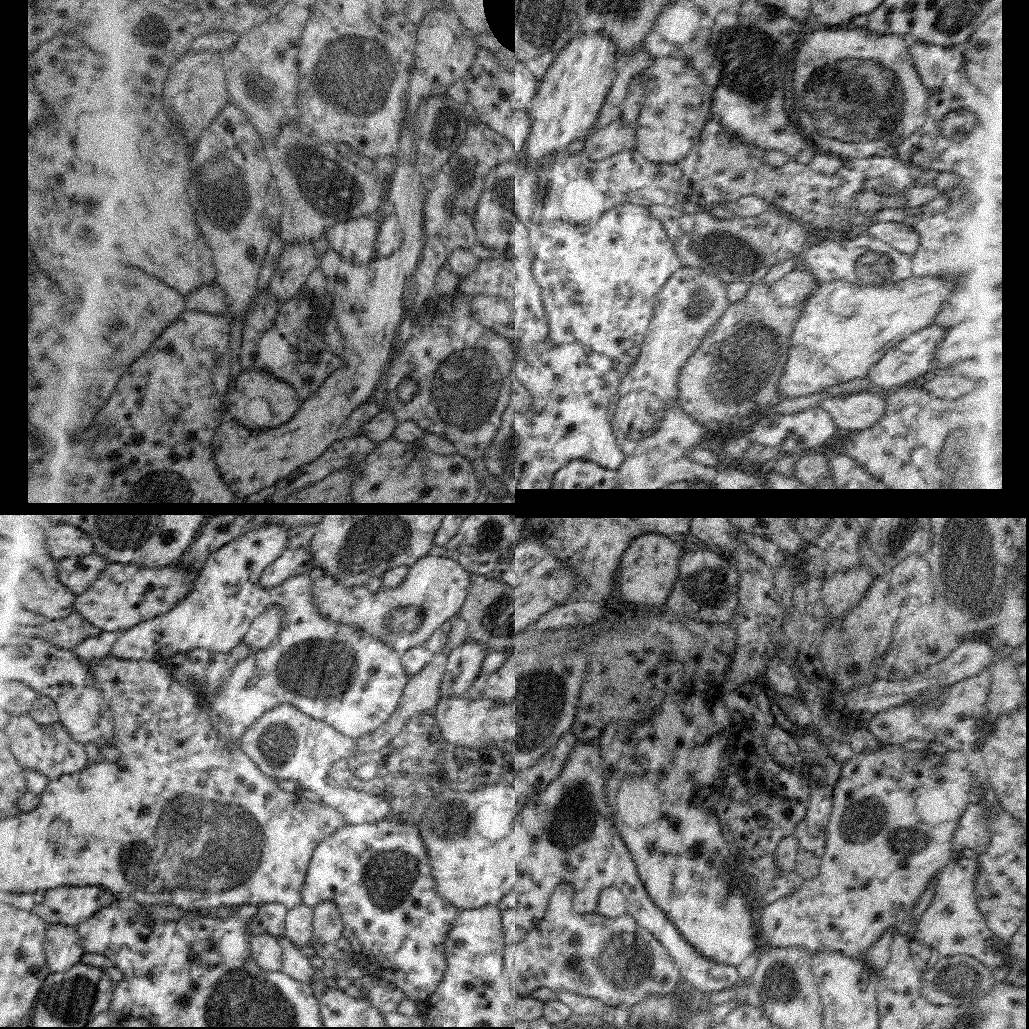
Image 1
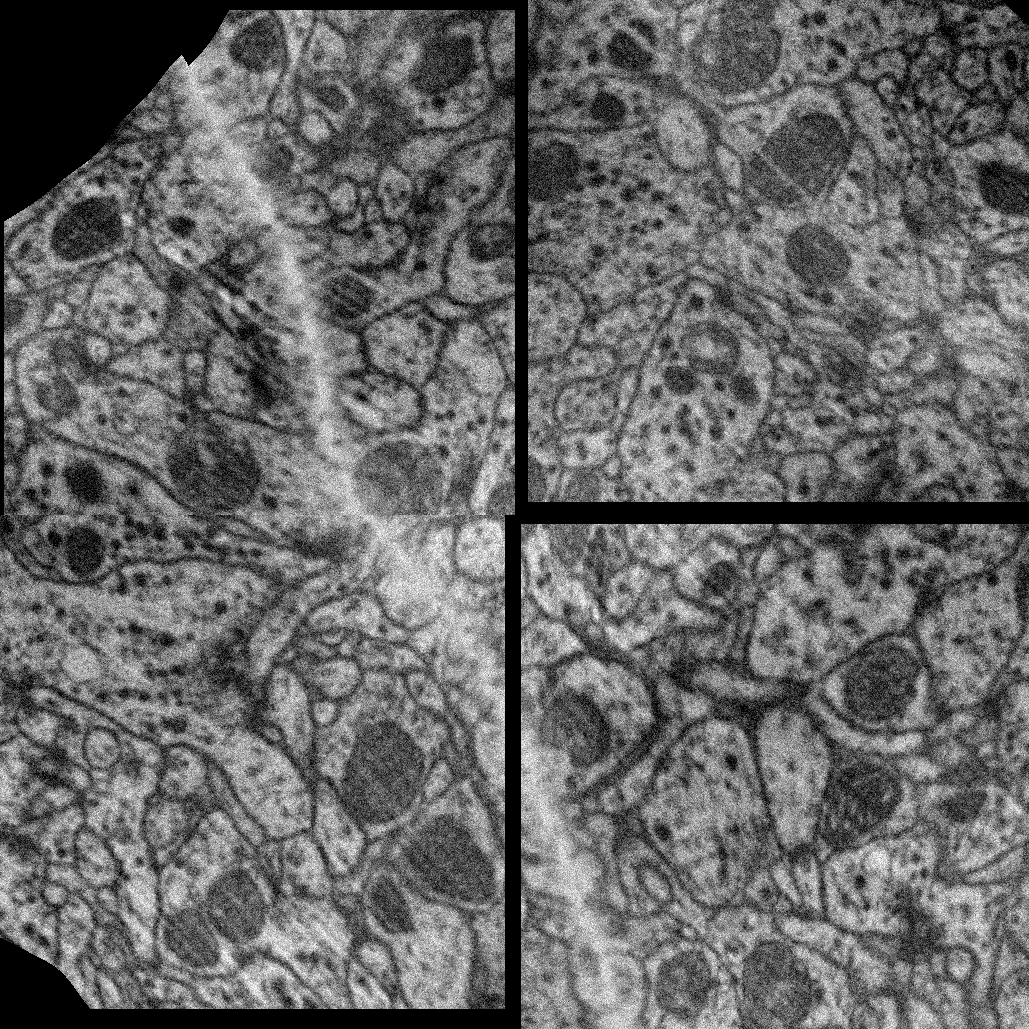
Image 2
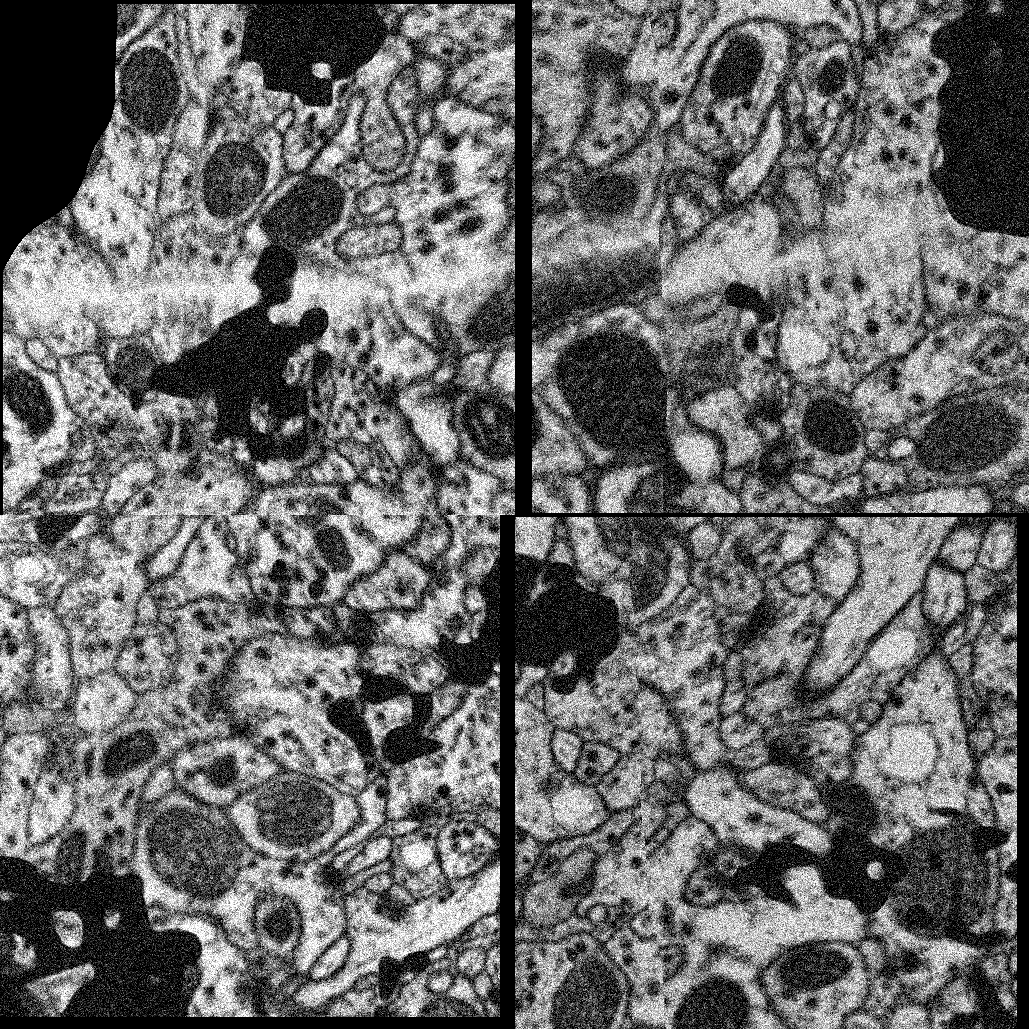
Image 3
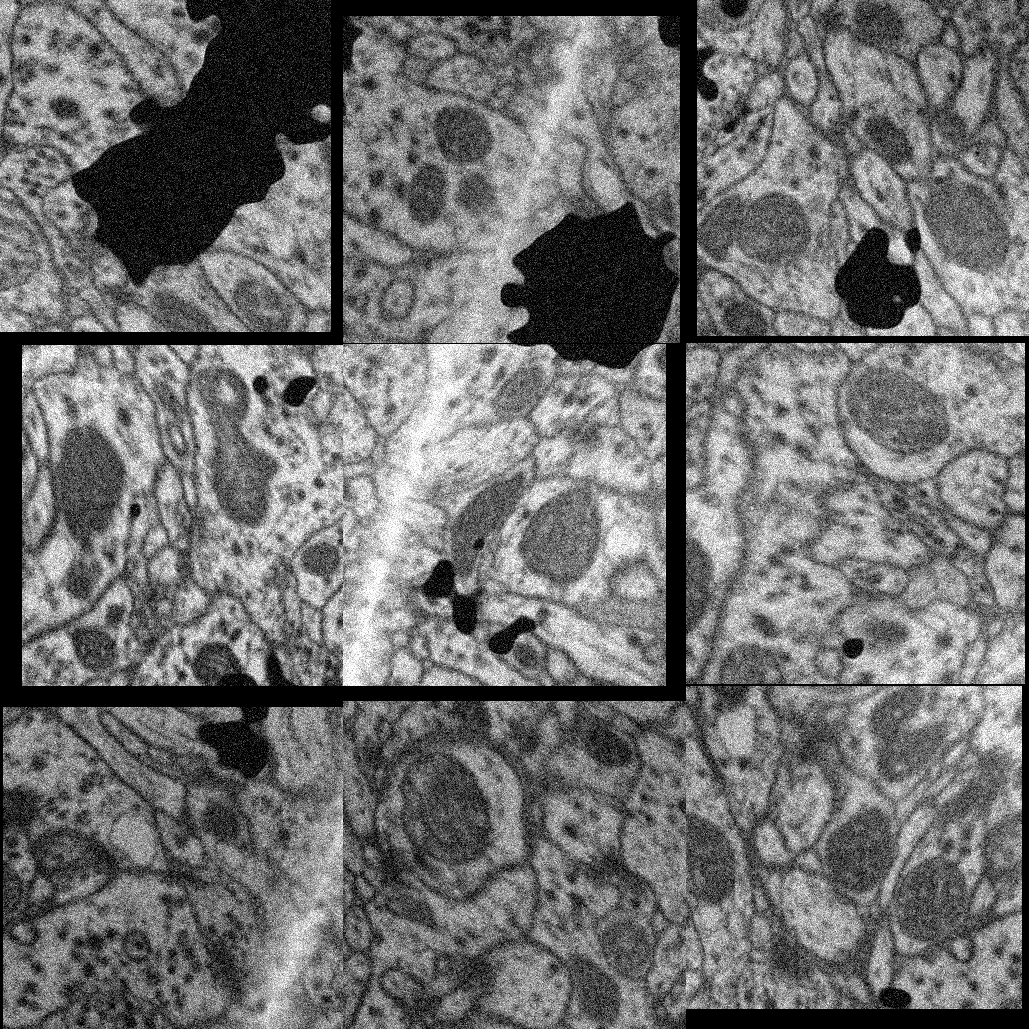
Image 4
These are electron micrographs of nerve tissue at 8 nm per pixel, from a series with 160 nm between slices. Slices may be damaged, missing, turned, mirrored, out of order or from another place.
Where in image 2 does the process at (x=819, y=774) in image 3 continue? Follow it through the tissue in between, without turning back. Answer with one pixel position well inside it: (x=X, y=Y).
(x=338, y=679)

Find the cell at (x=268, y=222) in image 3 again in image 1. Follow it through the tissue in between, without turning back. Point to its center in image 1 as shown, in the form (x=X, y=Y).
(x=568, y=837)

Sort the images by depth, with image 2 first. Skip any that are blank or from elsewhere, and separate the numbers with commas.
2, 4, 1, 3

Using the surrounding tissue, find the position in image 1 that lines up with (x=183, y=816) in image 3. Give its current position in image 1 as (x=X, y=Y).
(x=217, y=68)

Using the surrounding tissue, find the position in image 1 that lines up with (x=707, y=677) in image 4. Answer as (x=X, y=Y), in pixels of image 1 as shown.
(x=394, y=658)

